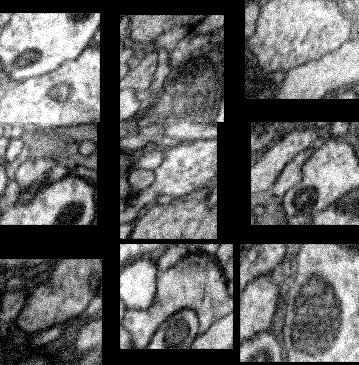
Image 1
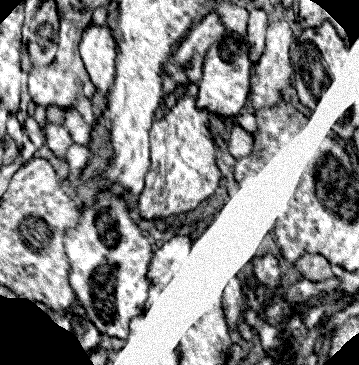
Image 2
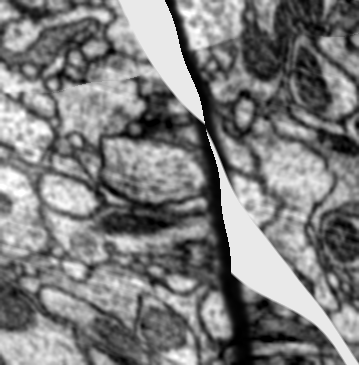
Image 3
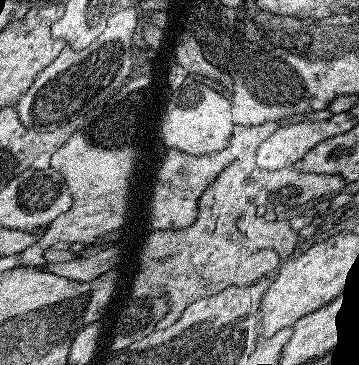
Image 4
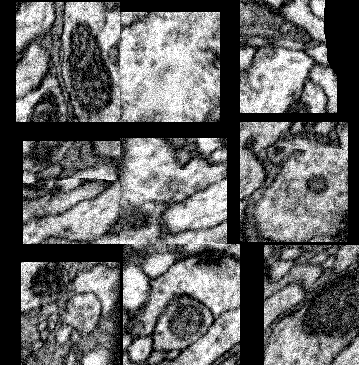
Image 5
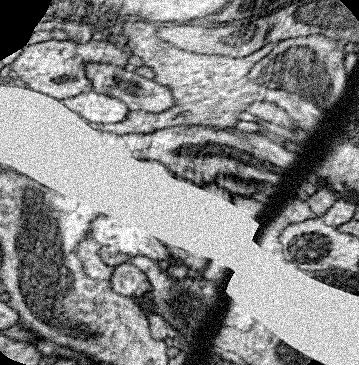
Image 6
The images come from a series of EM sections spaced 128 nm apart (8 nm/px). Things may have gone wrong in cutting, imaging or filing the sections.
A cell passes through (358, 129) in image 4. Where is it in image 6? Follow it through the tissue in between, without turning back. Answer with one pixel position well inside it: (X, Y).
(52, 69)

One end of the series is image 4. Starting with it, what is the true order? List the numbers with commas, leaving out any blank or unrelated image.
4, 6, 3, 5, 1, 2

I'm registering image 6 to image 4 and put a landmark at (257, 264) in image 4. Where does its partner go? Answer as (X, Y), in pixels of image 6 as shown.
(177, 40)

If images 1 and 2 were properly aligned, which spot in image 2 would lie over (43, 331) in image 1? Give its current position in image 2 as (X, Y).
(267, 289)

